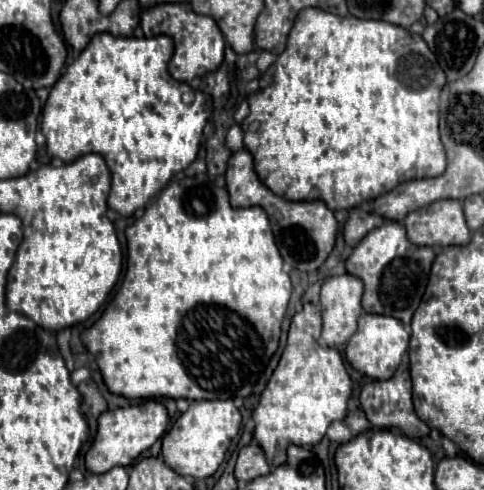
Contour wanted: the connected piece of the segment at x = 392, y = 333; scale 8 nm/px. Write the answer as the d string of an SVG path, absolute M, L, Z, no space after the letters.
M363 313L359 317L357 333L347 343L347 361L353 365L353 369L357 369L359 373L367 377L387 379L399 367L399 361L403 353L407 351L407 345L409 345L409 331L399 319L389 317L389 315Z

